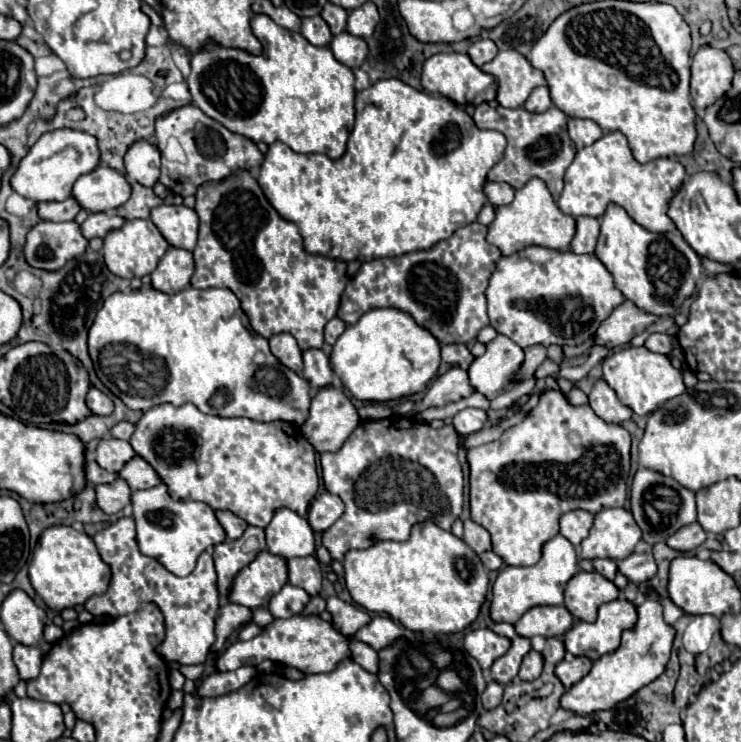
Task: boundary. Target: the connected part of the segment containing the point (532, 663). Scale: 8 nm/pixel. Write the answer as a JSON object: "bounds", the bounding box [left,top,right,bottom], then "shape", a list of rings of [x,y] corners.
{"bounds":[520,650,544,680],"shape":[[[530,650],[524,660],[522,660],[522,666],[520,666],[520,678],[522,680],[536,680],[540,674],[542,674],[542,666],[544,666],[544,658],[540,652],[536,650]]]}

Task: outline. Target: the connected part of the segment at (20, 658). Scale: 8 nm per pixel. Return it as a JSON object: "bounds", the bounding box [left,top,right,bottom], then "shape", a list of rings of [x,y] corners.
{"bounds":[12,644,42,680],"shape":[[[16,644],[12,650],[12,658],[14,658],[14,664],[18,668],[18,676],[22,680],[32,680],[40,674],[40,666],[42,666],[40,646]]]}

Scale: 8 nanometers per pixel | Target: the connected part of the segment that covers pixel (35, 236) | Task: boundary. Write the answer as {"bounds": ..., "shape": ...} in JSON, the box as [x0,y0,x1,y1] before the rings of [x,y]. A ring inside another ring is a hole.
{"bounds":[24,222,88,272],"shape":[[[38,222],[26,234],[24,258],[32,268],[56,272],[68,260],[84,254],[88,240],[72,222]]]}

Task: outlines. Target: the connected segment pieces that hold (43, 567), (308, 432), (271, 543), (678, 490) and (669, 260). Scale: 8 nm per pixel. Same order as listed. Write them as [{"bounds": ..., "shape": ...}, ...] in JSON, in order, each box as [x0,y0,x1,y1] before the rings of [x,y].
[{"bounds":[28,524,110,612],"shape":[[[64,524],[50,526],[48,530],[44,530],[34,550],[28,574],[36,594],[46,602],[48,608],[58,612],[84,604],[90,596],[104,594],[110,582],[108,564],[102,562],[94,540],[86,532],[78,532]]]},{"bounds":[302,384,360,454],"shape":[[[332,384],[332,386],[318,390],[312,396],[308,418],[302,424],[302,434],[304,434],[304,438],[308,438],[308,442],[314,446],[314,450],[322,454],[322,452],[340,450],[340,446],[346,442],[348,434],[352,434],[352,430],[358,424],[360,424],[360,418],[356,414],[356,408],[350,402],[350,396],[344,392],[344,388],[340,388],[340,384],[336,384],[336,386]]]},{"bounds":[266,508,316,558],"shape":[[[288,508],[278,510],[266,526],[266,544],[268,552],[282,558],[310,556],[316,548],[314,532],[308,520]]]},{"bounds":[630,468,696,546],"shape":[[[640,468],[634,474],[632,486],[630,486],[630,510],[636,520],[636,524],[642,530],[642,540],[650,546],[658,542],[666,542],[668,536],[672,536],[680,526],[688,526],[696,522],[696,502],[694,492],[680,486],[674,478],[666,478],[660,472]]]},{"bounds":[594,204,702,316],"shape":[[[610,204],[600,218],[600,238],[594,254],[610,270],[626,300],[656,316],[672,316],[692,296],[702,270],[698,254],[680,232],[648,232],[618,204]]]}]

